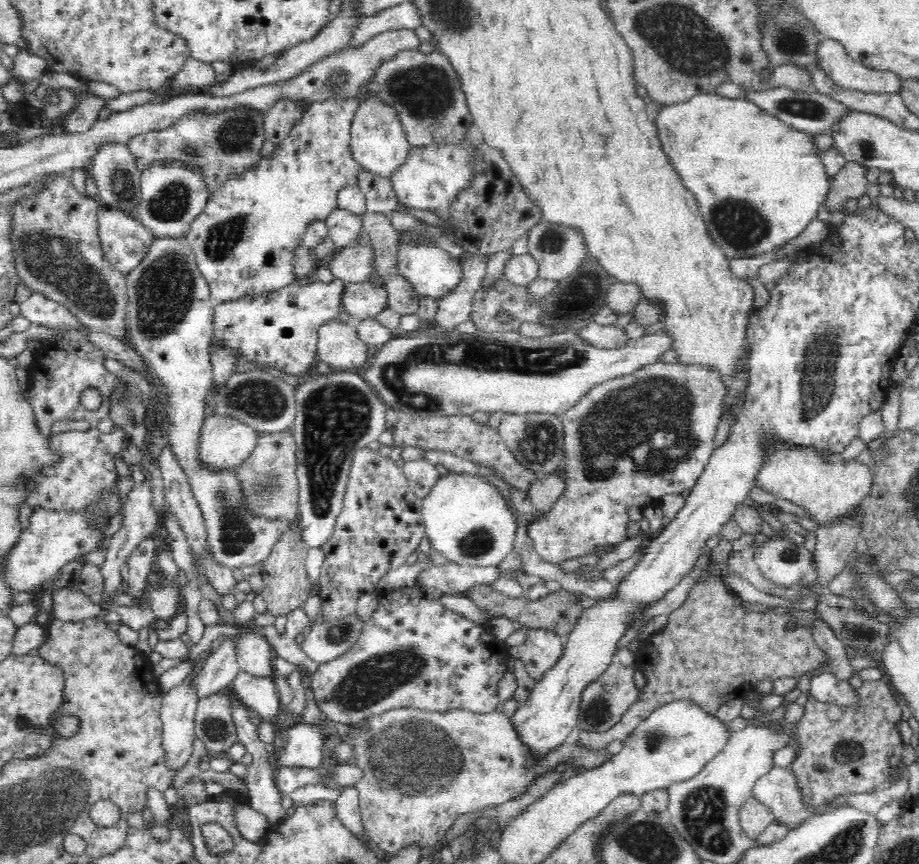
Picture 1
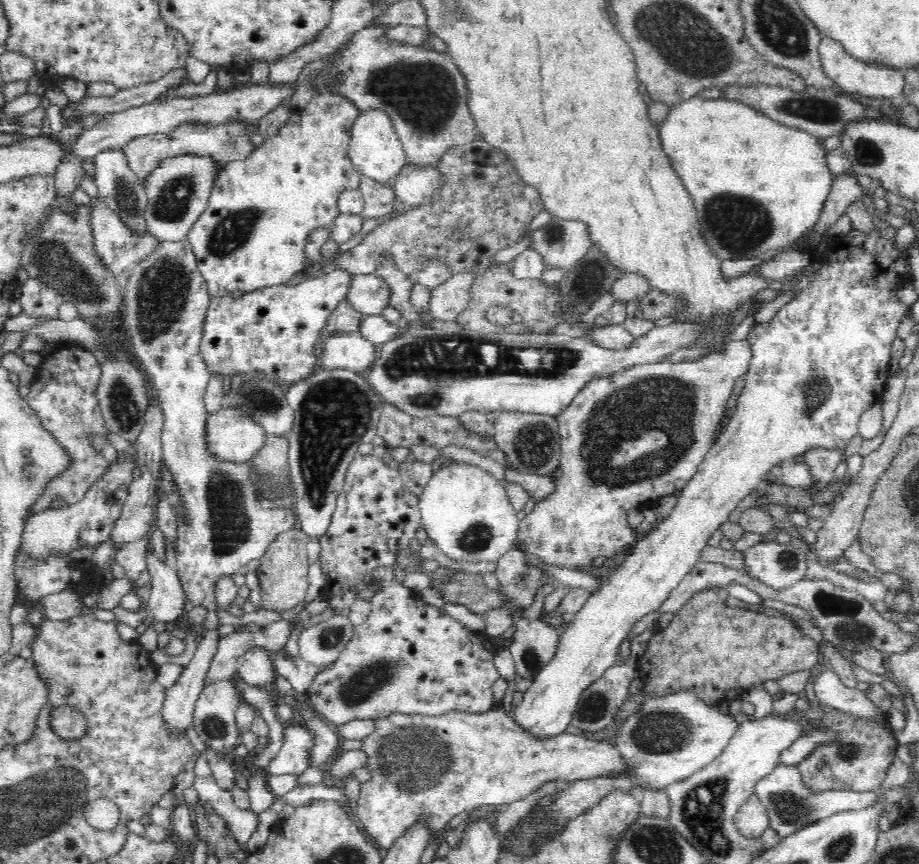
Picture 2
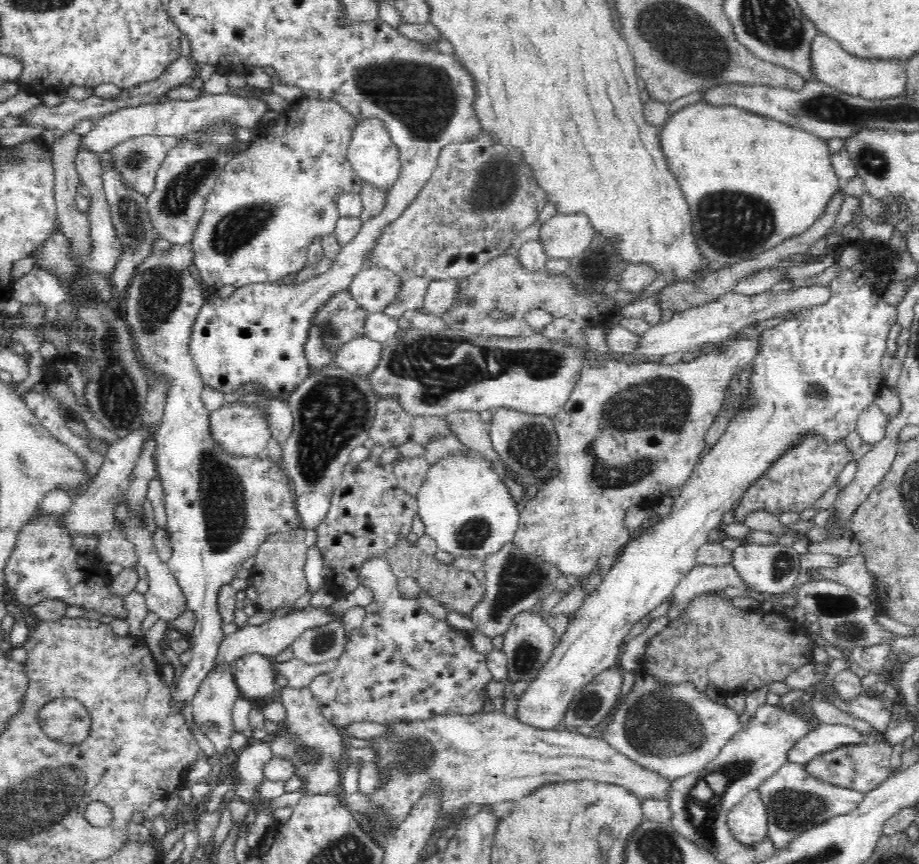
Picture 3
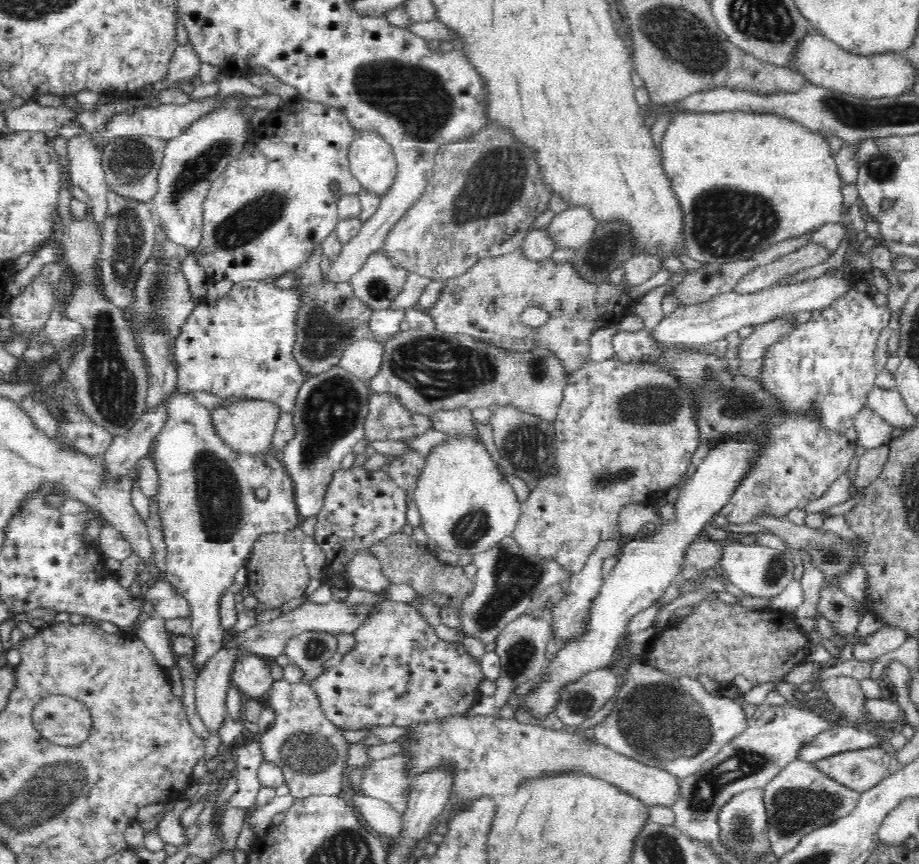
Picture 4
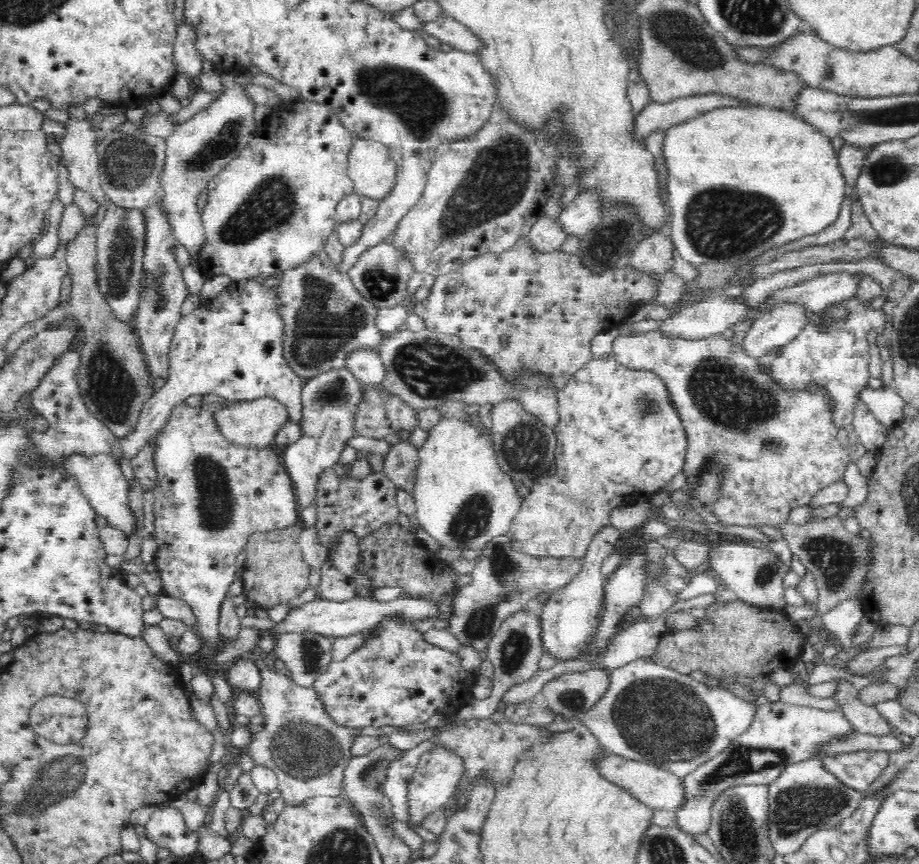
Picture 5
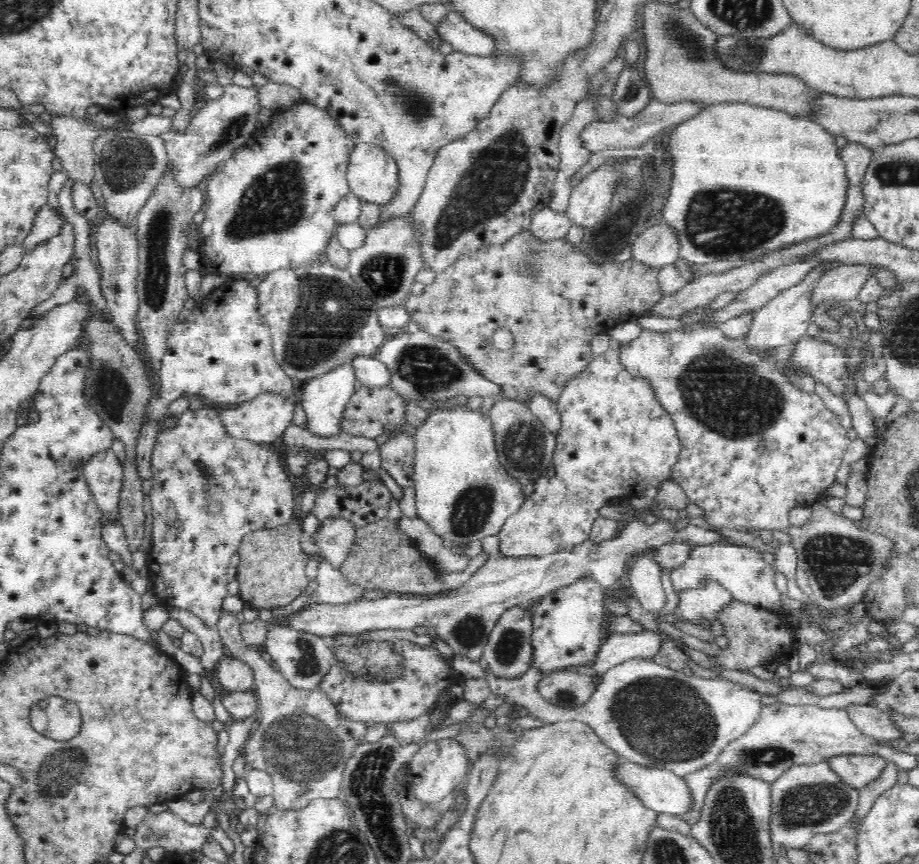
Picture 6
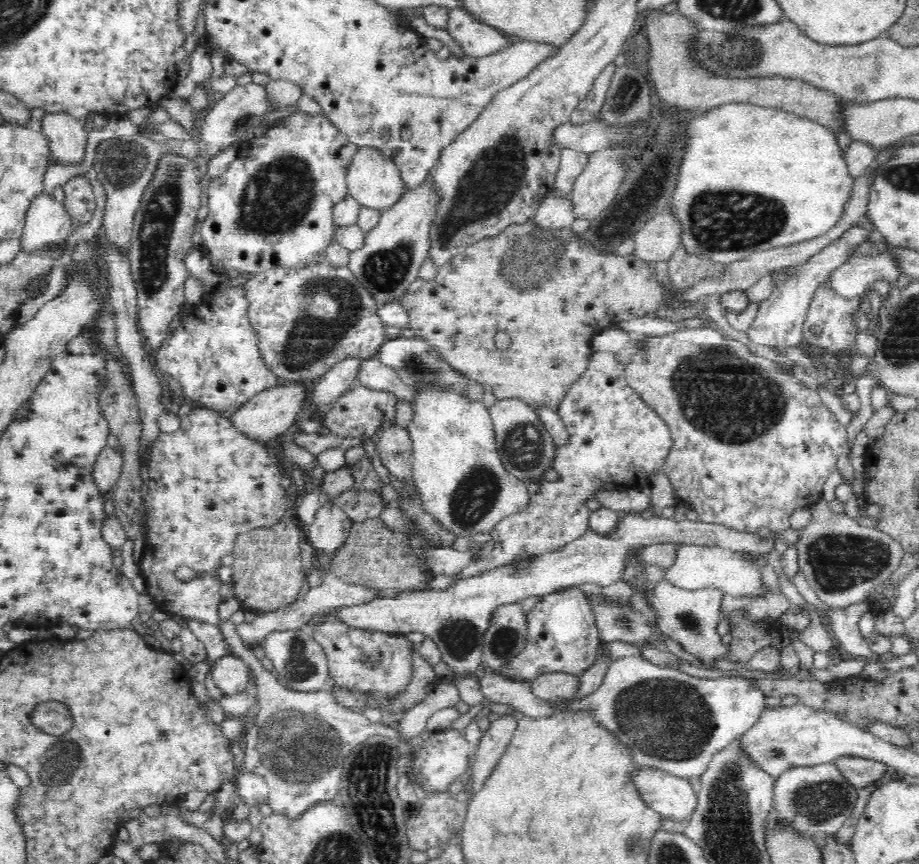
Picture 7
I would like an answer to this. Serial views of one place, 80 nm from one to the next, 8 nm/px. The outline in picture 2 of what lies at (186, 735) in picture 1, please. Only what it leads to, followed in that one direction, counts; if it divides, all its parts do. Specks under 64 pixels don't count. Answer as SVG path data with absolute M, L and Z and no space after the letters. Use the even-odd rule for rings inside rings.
M189 240L180 242L161 242L157 250L141 259L132 266L122 280L122 313L120 328L125 332L130 342L134 344L134 353L142 362L144 370L151 376L151 391L160 401L163 412L163 427L161 430L161 466L170 475L175 489L175 496L179 500L177 510L181 512L176 522L176 566L175 573L180 579L186 600L205 610L203 621L198 625L196 651L188 666L184 667L176 684L168 689L167 702L164 704L168 727L173 735L186 732L193 720L194 704L198 700L202 688L206 684L208 671L212 661L218 652L220 642L220 618L218 618L216 600L216 582L222 578L228 578L236 572L243 570L245 566L255 558L259 559L265 548L273 541L273 538L288 529L297 527L298 520L294 507L288 505L276 505L275 507L262 506L262 500L269 498L274 500L280 490L280 481L272 479L273 476L262 476L257 472L252 460L246 462L234 462L228 459L220 459L208 449L206 438L206 426L208 412L203 399L207 384L211 377L205 369L199 354L197 354L197 342L202 334L202 324L209 300L212 297L207 289L204 278L201 277L197 268L196 256L193 254Z

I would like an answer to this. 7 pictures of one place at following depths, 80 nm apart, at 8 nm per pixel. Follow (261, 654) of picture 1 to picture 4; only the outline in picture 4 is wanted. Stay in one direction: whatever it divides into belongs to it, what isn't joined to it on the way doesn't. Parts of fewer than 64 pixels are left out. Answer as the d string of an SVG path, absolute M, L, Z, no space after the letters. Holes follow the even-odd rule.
M254 654L242 655L234 663L230 681L243 696L258 700L272 686L269 660Z

